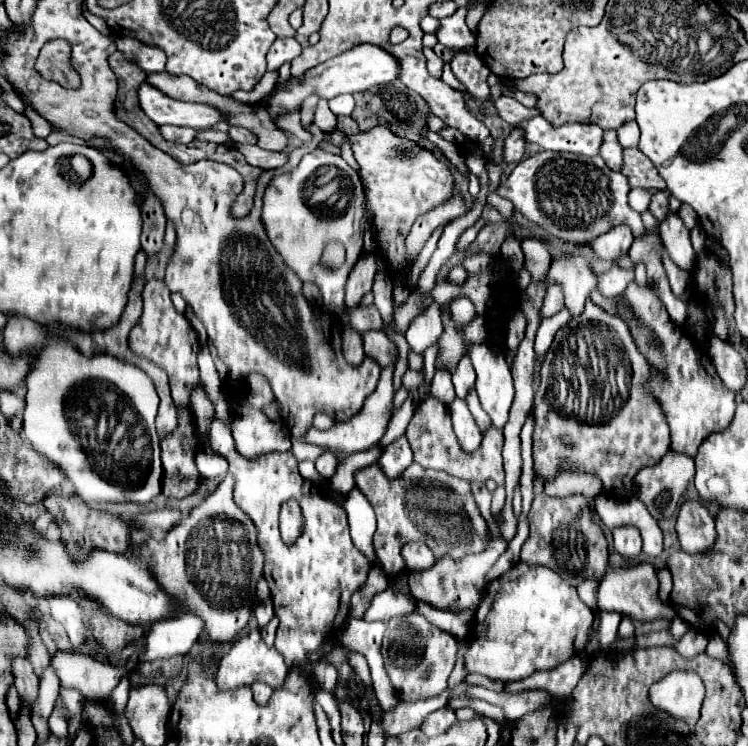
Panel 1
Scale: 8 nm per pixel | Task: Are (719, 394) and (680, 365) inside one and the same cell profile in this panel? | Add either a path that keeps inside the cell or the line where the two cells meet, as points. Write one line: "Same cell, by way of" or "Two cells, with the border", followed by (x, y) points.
Same cell, by way of (681, 360)

